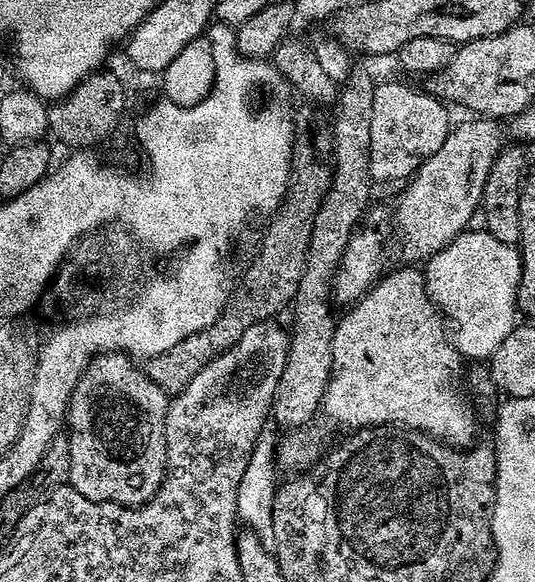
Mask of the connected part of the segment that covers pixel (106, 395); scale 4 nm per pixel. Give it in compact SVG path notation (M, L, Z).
M108 352L99 354L90 361L86 373L78 380L76 390L70 399L70 408L66 412L65 427L70 437L70 479L69 487L74 488L84 498L92 502L108 502L109 504L122 504L125 508L136 508L140 504L147 504L156 494L156 490L166 477L166 411L170 405L167 392L154 381L153 375L141 372L139 365L124 352Z

